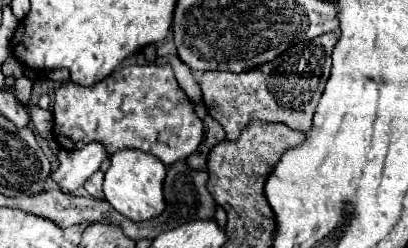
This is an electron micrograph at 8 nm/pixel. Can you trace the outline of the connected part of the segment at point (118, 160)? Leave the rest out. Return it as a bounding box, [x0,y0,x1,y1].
[103,150,165,222]

